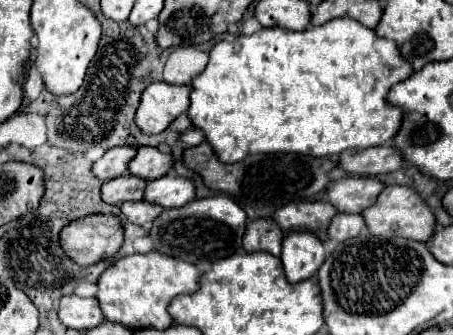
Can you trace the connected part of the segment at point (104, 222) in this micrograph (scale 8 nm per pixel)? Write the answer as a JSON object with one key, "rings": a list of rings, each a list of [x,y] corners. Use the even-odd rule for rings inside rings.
{"rings":[[[91,214],[69,222],[61,234],[63,252],[79,266],[91,266],[115,256],[123,244],[123,228],[117,216]]]}

